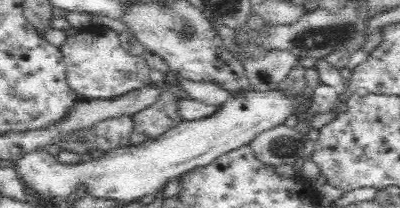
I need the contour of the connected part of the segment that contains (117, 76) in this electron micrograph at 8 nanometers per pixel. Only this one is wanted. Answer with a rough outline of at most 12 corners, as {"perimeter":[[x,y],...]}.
{"perimeter":[[112,28],[60,45],[69,87],[113,100],[152,83],[145,58]]}

